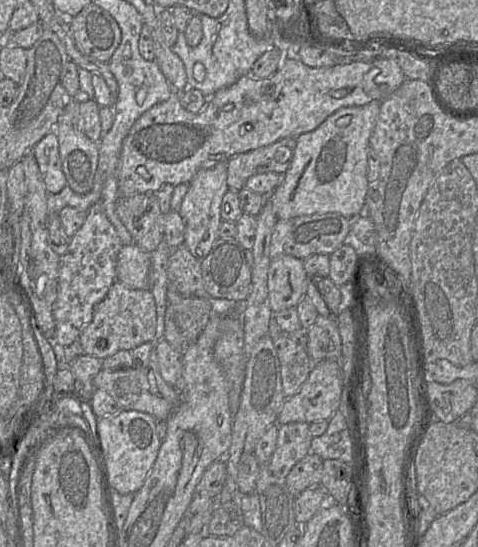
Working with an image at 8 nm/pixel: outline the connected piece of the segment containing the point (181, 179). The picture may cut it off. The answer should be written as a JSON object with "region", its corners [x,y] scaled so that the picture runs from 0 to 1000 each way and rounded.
{"region":[[[598,106],[590,113],[579,132],[556,144],[533,143],[525,133],[506,139],[496,150],[473,161],[456,165],[446,176],[435,179],[435,186],[427,199],[416,207],[391,203],[374,183],[374,170],[362,172],[343,186],[331,188],[299,207],[278,227],[266,249],[257,256],[255,274],[249,289],[249,316],[247,316],[247,347],[249,356],[259,360],[278,358],[293,353],[328,351],[341,338],[395,335],[412,313],[427,307],[441,307],[454,298],[475,294],[481,287],[515,280],[546,269],[563,267],[594,252],[621,252],[626,247],[657,239],[665,234],[688,212],[699,208],[713,197],[762,194],[780,183],[801,185],[822,172],[847,148],[849,141],[837,121],[826,110],[789,106],[780,112],[747,112],[734,117],[711,117],[697,122],[651,124],[632,115],[626,108]]]}

